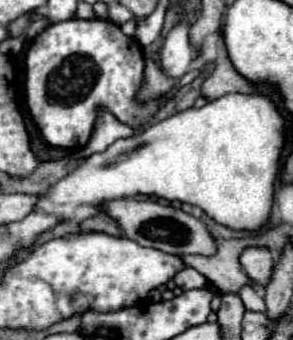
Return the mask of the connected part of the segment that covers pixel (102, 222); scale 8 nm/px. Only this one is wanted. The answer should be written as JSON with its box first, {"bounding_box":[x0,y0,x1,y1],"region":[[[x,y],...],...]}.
{"bounding_box":[82,213,120,235],"region":[[[98,213],[96,217],[82,221],[82,231],[104,231],[104,233],[120,235],[120,227],[110,217],[106,217],[104,213]]]}

